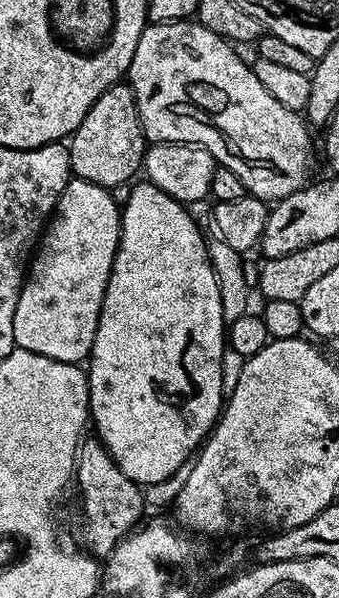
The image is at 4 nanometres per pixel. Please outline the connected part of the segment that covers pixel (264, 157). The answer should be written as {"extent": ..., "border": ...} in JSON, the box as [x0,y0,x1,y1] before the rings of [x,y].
{"extent":[128,19,311,203],"border":[[[194,19],[147,24],[136,43],[128,74],[128,84],[134,92],[142,131],[150,143],[204,147],[221,168],[240,175],[249,196],[267,203],[282,203],[288,195],[300,191],[311,180],[307,122],[301,112],[284,107],[284,103],[272,99],[253,68],[245,65],[241,55],[234,49],[237,48],[231,42],[208,31],[208,27],[198,24]]]}

